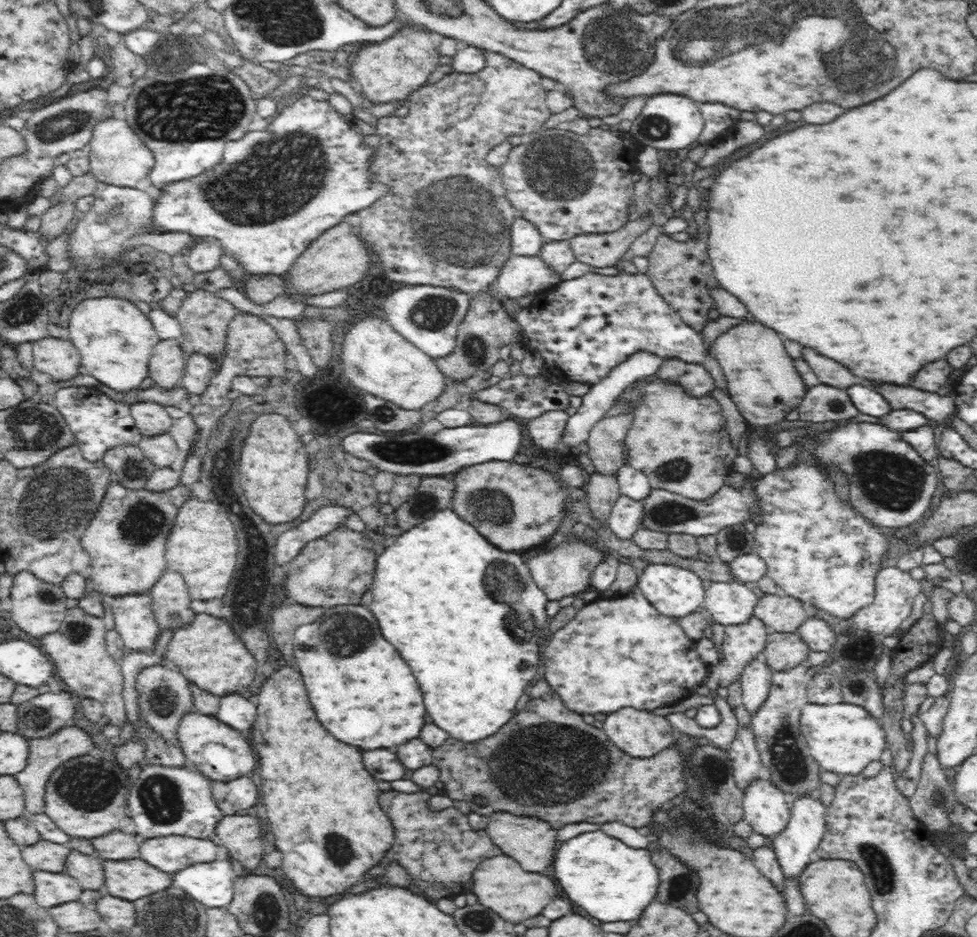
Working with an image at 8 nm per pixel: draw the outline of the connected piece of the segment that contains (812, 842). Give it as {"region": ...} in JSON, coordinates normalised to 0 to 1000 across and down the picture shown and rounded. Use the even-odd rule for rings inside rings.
{"region":[[[834,848],[813,850],[810,857],[808,878],[800,888],[791,894],[791,906],[800,932],[805,937],[817,939],[821,930],[831,920],[830,911],[837,905],[842,890],[845,888],[844,869],[846,861]]]}

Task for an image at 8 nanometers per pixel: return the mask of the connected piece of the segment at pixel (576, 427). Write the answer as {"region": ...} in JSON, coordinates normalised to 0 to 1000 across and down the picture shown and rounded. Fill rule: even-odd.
{"region":[[[653,374],[642,384],[639,384],[639,386],[626,393],[614,408],[605,411],[603,417],[596,424],[596,432],[591,435],[591,440],[588,443],[583,443],[579,451],[577,463],[575,464],[574,474],[579,476],[579,478],[588,478],[588,476],[592,476],[594,472],[601,470],[604,465],[604,458],[618,445],[621,438],[635,425],[637,418],[639,418],[645,410],[649,410],[649,408],[669,402],[671,396],[678,388],[678,384],[679,382],[673,380],[673,378]]]}

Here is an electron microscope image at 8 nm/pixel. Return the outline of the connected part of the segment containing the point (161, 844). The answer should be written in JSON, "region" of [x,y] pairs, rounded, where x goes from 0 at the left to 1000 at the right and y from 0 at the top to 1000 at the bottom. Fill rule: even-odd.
{"region":[[[172,891],[144,898],[141,915],[177,934],[198,922],[221,918],[223,907],[220,896]]]}

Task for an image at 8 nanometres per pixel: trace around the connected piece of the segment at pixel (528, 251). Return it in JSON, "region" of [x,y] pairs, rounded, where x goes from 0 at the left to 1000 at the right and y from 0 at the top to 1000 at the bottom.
{"region":[[[531,231],[523,240],[522,271],[547,273],[552,271],[557,255],[552,245],[544,238],[542,233]]]}

